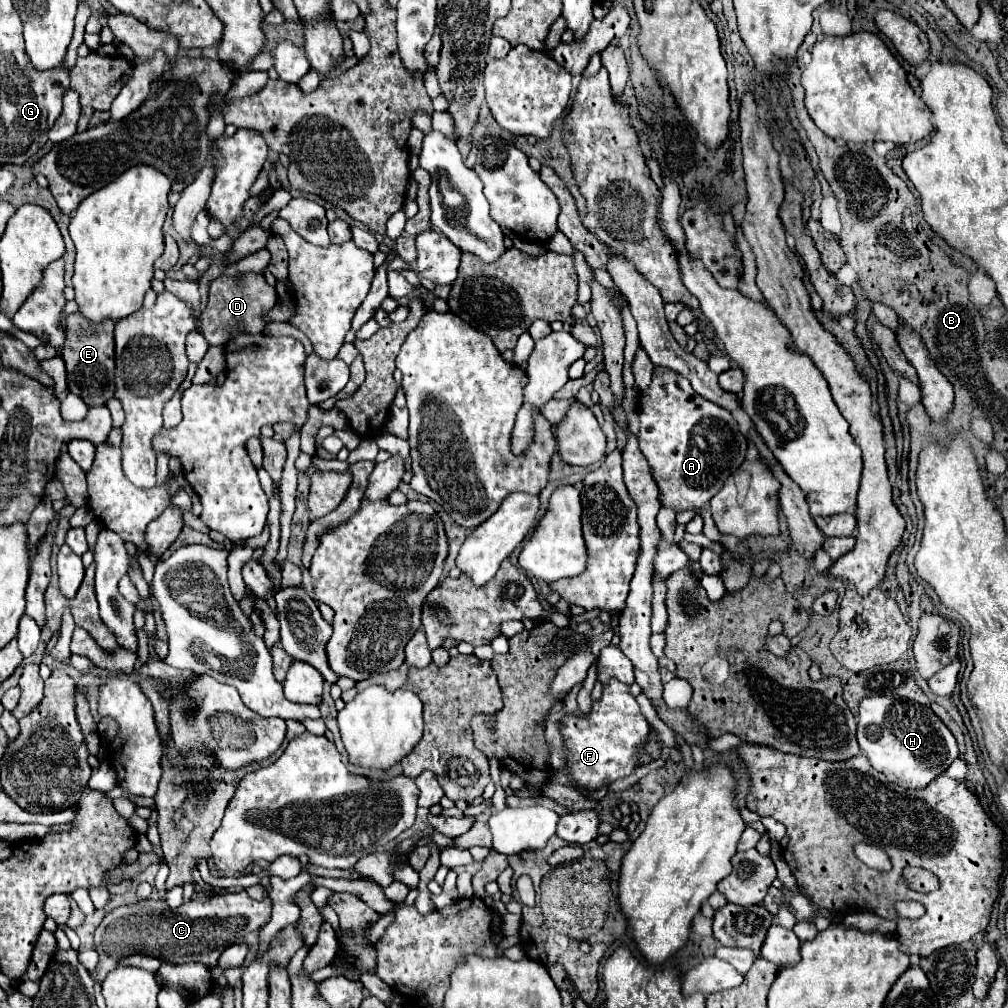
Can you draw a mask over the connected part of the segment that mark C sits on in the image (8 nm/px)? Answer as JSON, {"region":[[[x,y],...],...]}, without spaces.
{"region":[[[245,891],[231,895],[215,895],[203,901],[183,903],[179,909],[171,909],[165,901],[137,901],[135,905],[117,907],[105,915],[95,931],[95,951],[99,953],[99,965],[91,975],[99,981],[117,967],[119,959],[131,953],[153,955],[159,961],[171,963],[203,963],[215,967],[219,955],[235,943],[239,937],[259,931],[271,919],[269,897],[255,901]]]}

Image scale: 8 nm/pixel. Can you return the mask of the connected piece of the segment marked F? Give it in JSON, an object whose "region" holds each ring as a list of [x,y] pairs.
{"region":[[[613,679],[603,687],[603,697],[599,703],[593,703],[589,715],[563,715],[561,733],[569,751],[567,761],[571,775],[589,789],[601,789],[605,779],[613,783],[615,779],[633,773],[637,763],[635,745],[647,739],[649,723],[635,697],[629,695],[629,685]]]}

